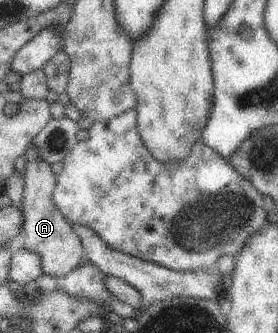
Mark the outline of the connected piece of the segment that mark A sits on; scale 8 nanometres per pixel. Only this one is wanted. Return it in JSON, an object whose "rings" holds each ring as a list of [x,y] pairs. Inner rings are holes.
{"rings":[[[34,141],[29,147],[26,147],[23,156],[26,158],[24,170],[26,173],[23,174],[23,199],[20,204],[24,219],[22,235],[25,241],[23,248],[39,252],[42,257],[43,274],[59,279],[80,265],[83,248],[80,239],[52,202],[51,196],[55,187],[56,175],[50,169],[51,164],[44,159],[39,159],[39,150]]]}

